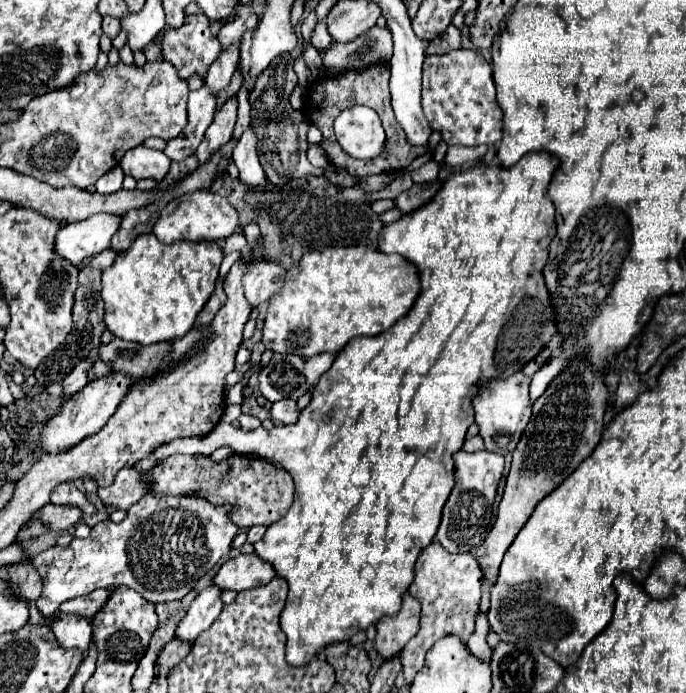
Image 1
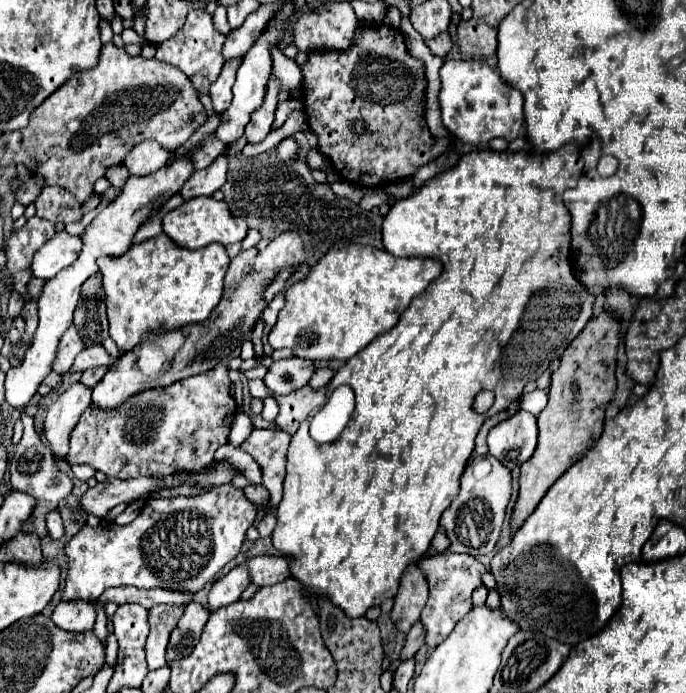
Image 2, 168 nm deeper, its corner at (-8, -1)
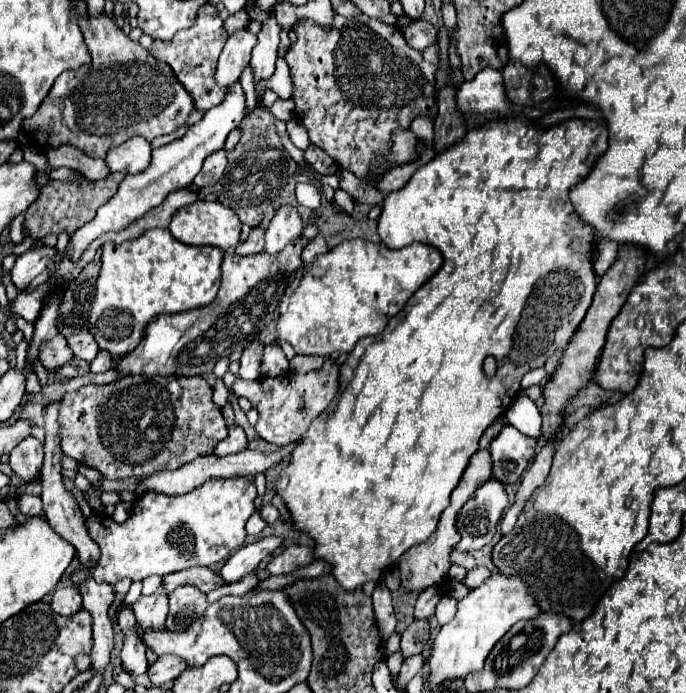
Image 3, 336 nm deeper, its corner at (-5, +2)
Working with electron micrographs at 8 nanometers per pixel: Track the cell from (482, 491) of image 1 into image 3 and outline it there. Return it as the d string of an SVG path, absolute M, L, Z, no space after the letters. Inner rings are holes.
M496 479L486 481L460 509L456 527L462 535L462 541L454 549L476 551L490 543L508 505L508 493L504 485Z

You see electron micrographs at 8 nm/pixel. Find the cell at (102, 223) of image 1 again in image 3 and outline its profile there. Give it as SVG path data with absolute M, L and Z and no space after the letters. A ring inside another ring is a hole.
M54 247L30 249L24 255L20 255L16 259L16 265L12 267L12 283L16 285L16 289L20 289L20 291L26 289L36 275L46 273L48 263L54 255L56 255Z

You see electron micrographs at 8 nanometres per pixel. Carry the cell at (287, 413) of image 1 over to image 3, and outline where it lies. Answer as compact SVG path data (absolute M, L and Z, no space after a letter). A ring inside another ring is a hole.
M326 359L320 369L304 373L304 375L290 371L280 377L260 377L256 381L236 379L232 389L236 397L246 397L252 403L252 407L260 413L260 419L254 425L258 437L282 447L304 437L310 423L336 397L340 389L340 367L332 359Z

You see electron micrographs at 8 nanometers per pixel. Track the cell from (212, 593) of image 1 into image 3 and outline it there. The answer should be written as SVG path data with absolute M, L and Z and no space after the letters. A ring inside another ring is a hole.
M268 535L262 537L260 541L248 543L244 547L240 547L228 561L226 565L220 569L220 575L226 583L234 583L238 579L242 579L246 573L254 571L258 567L258 563L268 557L270 553L274 553L280 545L282 545L282 537L276 535Z

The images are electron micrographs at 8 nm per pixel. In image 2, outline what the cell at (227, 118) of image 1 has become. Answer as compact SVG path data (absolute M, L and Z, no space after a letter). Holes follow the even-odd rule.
M225 146L225 152L215 158L215 164L211 164L211 168L193 172L193 176L181 188L183 198L191 200L197 196L211 196L215 190L219 190L225 184L227 164L229 164L229 146Z

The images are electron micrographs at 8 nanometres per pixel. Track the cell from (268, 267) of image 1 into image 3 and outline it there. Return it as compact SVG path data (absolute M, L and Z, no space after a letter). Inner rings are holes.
M284 205L276 209L276 215L272 217L268 229L266 229L266 247L264 251L270 255L280 253L292 239L302 235L302 219L296 207Z

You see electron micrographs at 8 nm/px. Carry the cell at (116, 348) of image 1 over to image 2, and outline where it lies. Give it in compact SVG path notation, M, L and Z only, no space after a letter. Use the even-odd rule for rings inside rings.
M91 346L91 348L85 348L83 352L77 354L75 358L75 364L71 366L71 372L75 370L87 370L87 368L97 368L97 366L107 366L111 368L113 364L119 362L119 358L123 356L125 352L119 352L119 356L111 356L107 354L107 350L103 346Z

